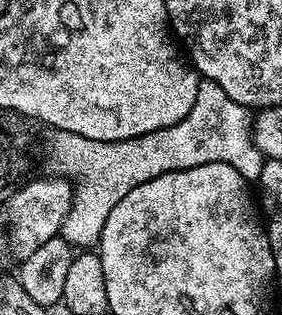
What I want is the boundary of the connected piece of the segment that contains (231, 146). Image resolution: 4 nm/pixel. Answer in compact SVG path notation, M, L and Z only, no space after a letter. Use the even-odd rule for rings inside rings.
M201 79L197 82L191 111L187 111L182 121L166 129L126 141L87 139L71 131L56 130L57 142L49 149L48 172L75 182L71 211L67 211L59 235L74 250L92 250L100 242L107 215L111 215L115 203L119 203L131 187L139 187L139 183L147 183L159 175L215 162L219 157L233 162L246 181L256 182L266 158L253 141L253 120L254 114L244 105L235 103L219 83Z

